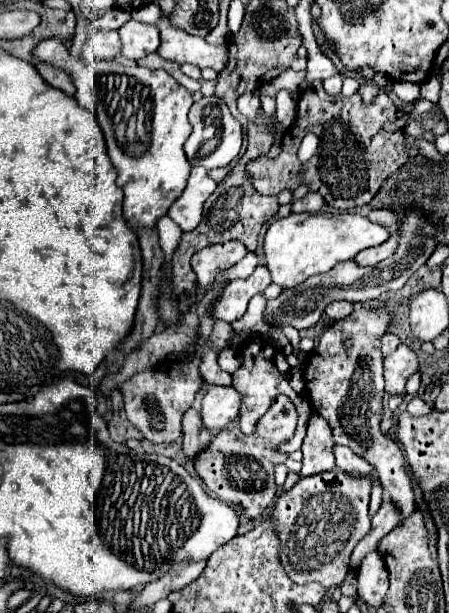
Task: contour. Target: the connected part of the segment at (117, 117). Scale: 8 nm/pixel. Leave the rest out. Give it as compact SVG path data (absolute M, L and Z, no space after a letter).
M49 38L39 42L35 56L43 62L71 70L73 84L77 86L75 98L81 106L91 110L95 102L97 122L105 134L107 152L117 168L117 184L125 192L123 214L131 228L155 226L167 214L169 206L181 196L187 186L191 164L185 158L183 144L191 134L187 112L193 104L191 92L175 82L165 70L149 70L139 66L121 66L113 62L77 62L69 54L71 42Z

